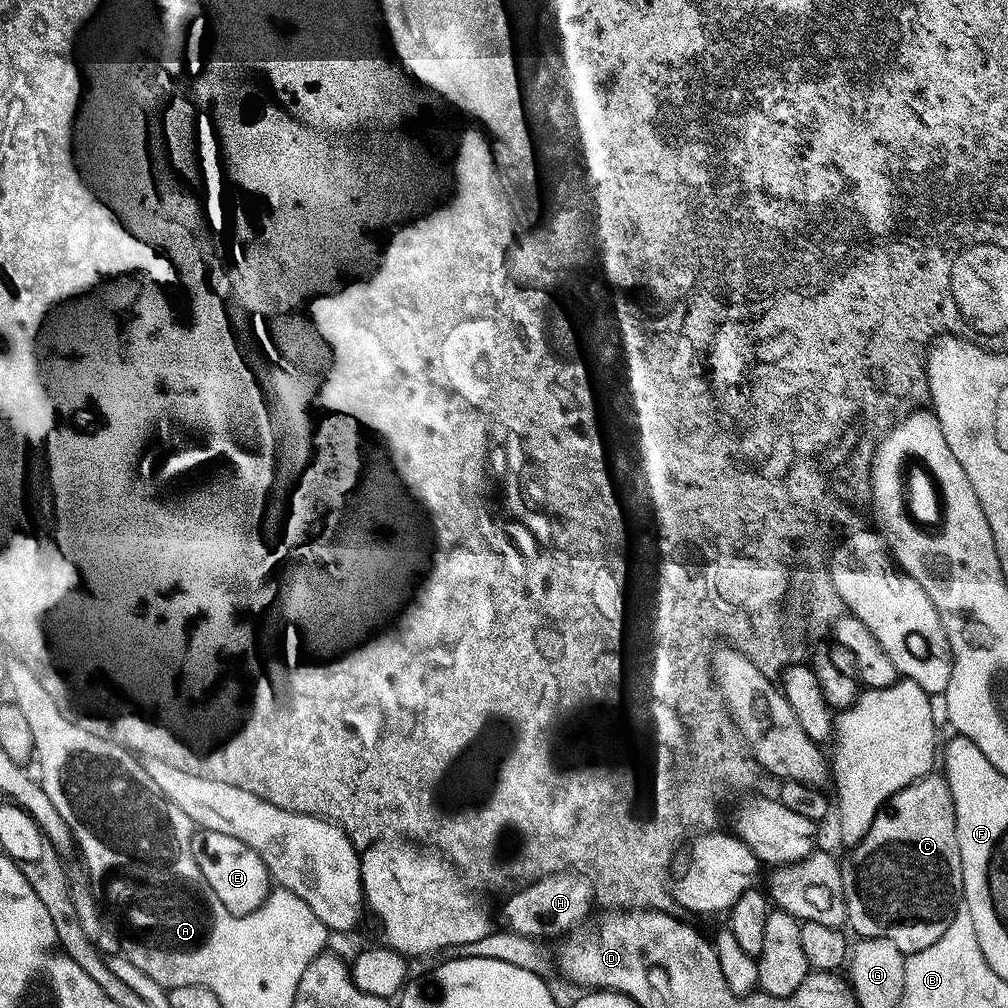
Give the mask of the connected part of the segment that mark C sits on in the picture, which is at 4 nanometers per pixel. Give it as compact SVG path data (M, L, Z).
M929 774L916 780L910 786L906 786L901 792L893 796L886 805L886 810L876 815L870 830L860 839L859 844L851 849L852 852L842 864L842 882L844 883L844 897L846 898L846 910L848 918L847 927L853 928L857 932L856 936L860 938L868 937L870 939L889 939L898 946L898 950L905 954L921 952L926 950L926 946L934 946L938 938L946 934L950 922L954 918L957 908L961 907L964 894L964 883L962 882L962 858L958 850L958 838L956 837L956 819L954 818L954 798L950 794L948 780L942 774Z

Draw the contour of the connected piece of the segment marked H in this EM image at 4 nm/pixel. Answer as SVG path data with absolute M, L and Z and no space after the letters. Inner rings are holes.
M565 870L563 872L556 872L553 876L543 876L540 880L534 880L531 884L521 887L520 892L516 892L508 901L504 904L504 920L506 923L507 931L516 932L519 936L526 936L529 938L537 938L536 936L557 936L557 938L563 937L565 934L572 931L573 928L579 928L581 924L585 923L589 919L590 913L588 911L594 908L594 893L592 891L592 882L587 878L577 878L571 871Z

